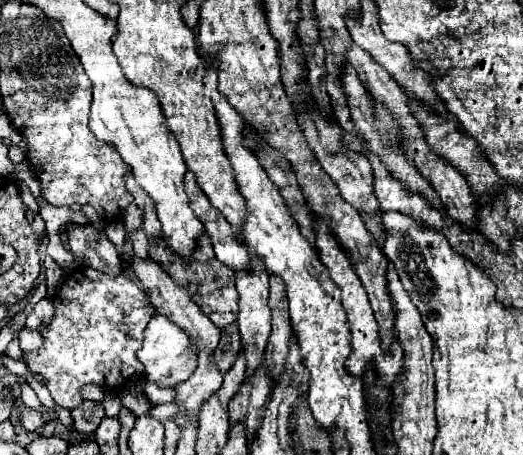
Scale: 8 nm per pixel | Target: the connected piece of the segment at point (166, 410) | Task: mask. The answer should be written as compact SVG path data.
M173 402L155 405L147 413L147 415L158 420L160 420L160 418L171 418L173 414L177 414L177 406L173 406Z

